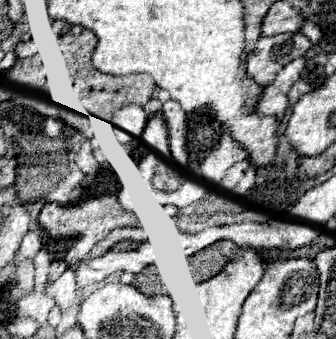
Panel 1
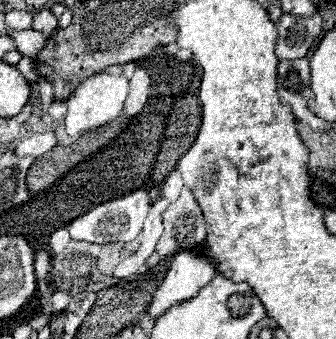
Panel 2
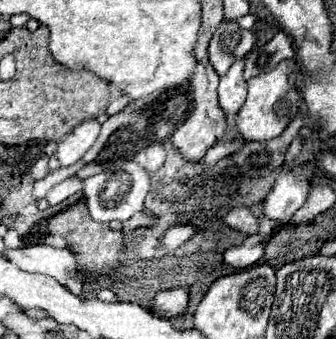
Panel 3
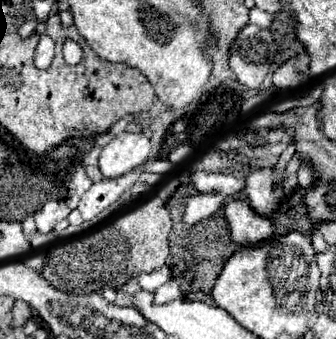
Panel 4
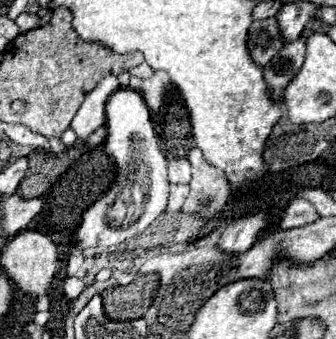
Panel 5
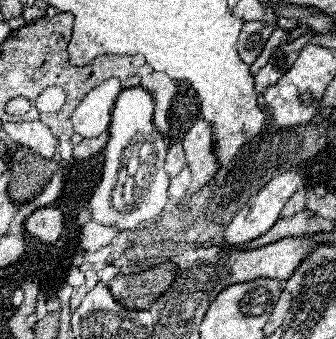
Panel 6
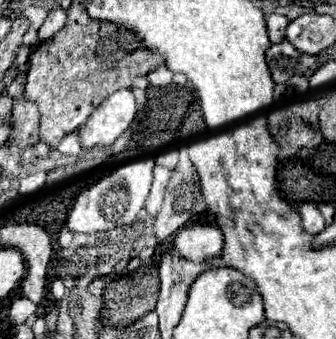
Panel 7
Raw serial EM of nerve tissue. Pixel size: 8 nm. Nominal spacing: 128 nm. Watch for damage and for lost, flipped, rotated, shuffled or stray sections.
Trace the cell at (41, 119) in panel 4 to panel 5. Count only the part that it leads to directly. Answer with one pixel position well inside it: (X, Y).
(46, 68)

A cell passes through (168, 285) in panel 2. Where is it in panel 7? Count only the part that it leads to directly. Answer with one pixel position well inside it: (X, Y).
(200, 243)

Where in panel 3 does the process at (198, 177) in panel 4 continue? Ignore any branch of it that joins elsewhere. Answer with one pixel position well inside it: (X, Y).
(240, 219)

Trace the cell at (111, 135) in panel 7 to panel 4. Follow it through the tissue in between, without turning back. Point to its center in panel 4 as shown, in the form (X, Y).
(130, 150)

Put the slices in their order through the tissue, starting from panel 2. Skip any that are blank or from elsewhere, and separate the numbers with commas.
2, 7, 5, 6, 1, 3, 4

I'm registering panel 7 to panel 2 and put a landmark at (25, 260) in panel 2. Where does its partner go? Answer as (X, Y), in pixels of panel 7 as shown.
(21, 251)

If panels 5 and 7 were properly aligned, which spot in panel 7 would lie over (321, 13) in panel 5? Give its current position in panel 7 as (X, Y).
(325, 42)

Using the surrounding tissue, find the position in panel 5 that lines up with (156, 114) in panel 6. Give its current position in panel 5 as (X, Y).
(151, 115)

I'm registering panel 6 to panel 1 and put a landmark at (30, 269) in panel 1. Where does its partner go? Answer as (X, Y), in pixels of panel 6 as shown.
(21, 267)

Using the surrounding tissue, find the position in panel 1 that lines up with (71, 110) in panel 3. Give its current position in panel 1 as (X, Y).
(115, 109)

